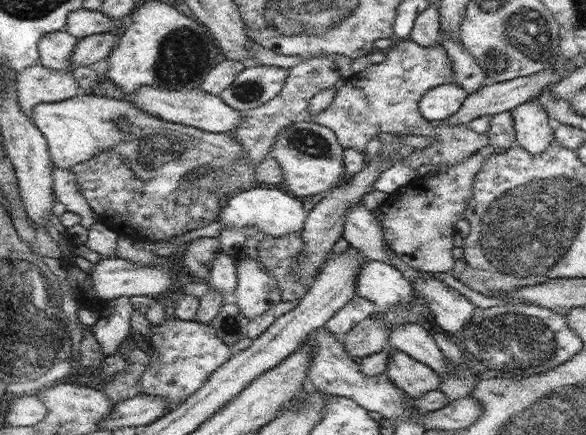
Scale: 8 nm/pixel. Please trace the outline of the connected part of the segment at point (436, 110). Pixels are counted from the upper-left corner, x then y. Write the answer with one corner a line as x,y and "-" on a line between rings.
444,83
428,89
419,101
419,108
427,120
437,123
456,113
467,96
467,91
460,84

